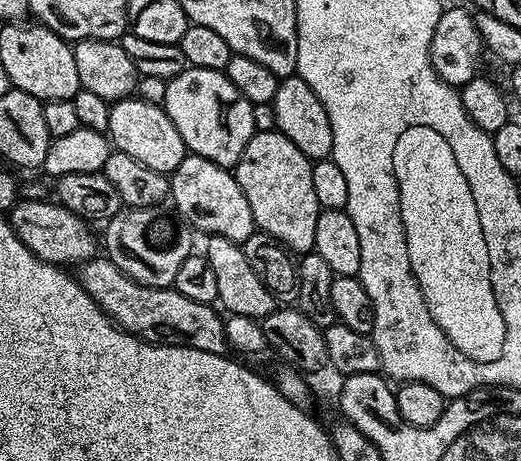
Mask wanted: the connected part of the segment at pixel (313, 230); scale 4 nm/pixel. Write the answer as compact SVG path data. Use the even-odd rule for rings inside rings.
M256 131L251 136L249 145L245 145L245 153L235 163L233 174L237 185L241 185L241 193L245 193L245 201L249 201L249 209L253 209L253 221L258 230L271 235L292 253L311 253L315 249L317 237L317 217L320 213L317 192L313 189L312 160L307 158L289 137L274 131Z

